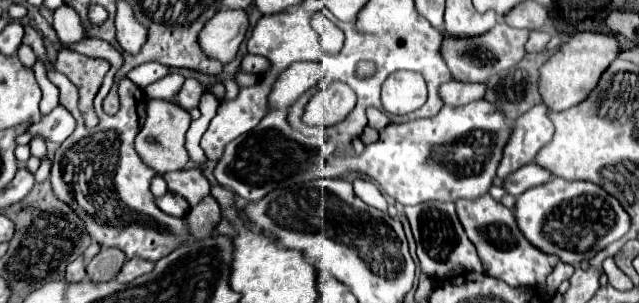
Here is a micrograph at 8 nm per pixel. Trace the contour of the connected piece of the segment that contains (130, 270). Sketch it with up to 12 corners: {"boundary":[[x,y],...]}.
{"boundary":[[141,258],[127,260],[117,282],[131,282],[151,272],[153,264]]}

